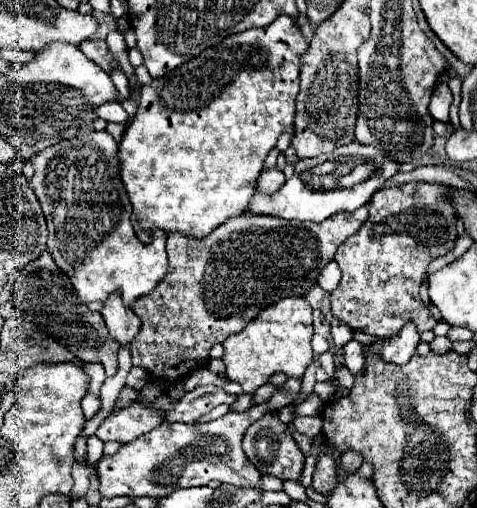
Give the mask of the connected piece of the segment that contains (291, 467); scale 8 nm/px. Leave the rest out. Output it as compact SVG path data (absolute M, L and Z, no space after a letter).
M266 413L262 419L258 419L256 423L252 423L246 431L244 437L244 451L248 455L248 459L252 461L252 465L260 471L260 475L274 475L282 481L288 479L300 479L302 469L304 469L304 455L298 449L296 441L292 439L290 431L286 429L286 425L282 425L278 421L276 413Z

